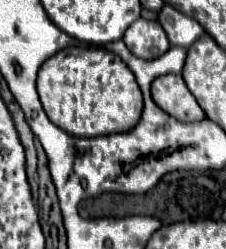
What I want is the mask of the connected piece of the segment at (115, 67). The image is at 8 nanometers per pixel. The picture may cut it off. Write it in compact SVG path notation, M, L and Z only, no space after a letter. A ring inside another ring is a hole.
M64 48L38 72L38 94L48 118L72 136L104 136L132 130L142 114L142 92L120 56L104 48Z

